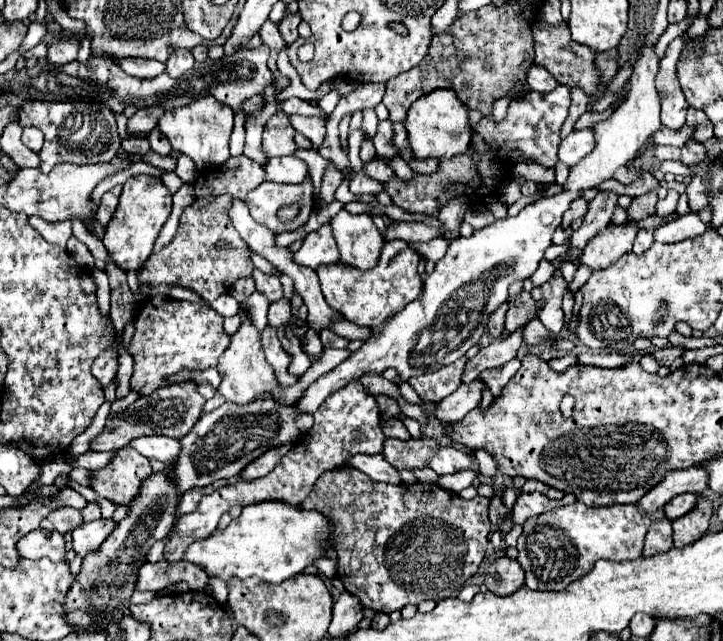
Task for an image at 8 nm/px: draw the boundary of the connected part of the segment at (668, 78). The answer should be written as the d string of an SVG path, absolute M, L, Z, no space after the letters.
M698 17L682 37L676 37L668 45L666 55L660 61L660 71L656 75L656 87L658 87L658 95L660 95L660 105L662 105L662 125L666 125L670 129L680 129L684 125L684 117L686 117L686 109L688 109L682 89L678 87L676 63L684 49L684 43L688 43L692 37L702 35L706 31L704 25L706 25L706 17Z

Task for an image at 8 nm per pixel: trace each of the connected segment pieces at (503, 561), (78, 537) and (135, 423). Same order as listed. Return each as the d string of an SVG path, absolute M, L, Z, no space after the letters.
M498 557L486 575L486 589L494 595L512 595L524 585L524 571L516 559Z
M98 519L98 521L90 521L90 523L82 523L80 527L76 527L70 535L72 535L72 547L80 557L86 557L88 553L96 551L104 539L110 535L110 531L116 527L116 523L112 519Z
M192 381L156 389L154 393L144 395L128 405L122 413L110 415L106 419L104 431L90 441L90 451L116 451L142 435L166 435L172 439L182 439L182 435L190 433L194 423L200 419L204 401L206 399L196 391L196 385Z

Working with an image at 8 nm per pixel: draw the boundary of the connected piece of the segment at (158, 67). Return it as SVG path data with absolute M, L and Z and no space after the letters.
M116 59L116 63L132 77L138 79L154 79L164 73L164 65L154 59Z

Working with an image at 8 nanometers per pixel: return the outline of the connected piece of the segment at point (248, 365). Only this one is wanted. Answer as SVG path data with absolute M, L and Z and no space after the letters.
M244 305L240 307L240 313L238 313L238 315L242 317L242 325L240 325L240 329L230 337L230 345L228 345L228 349L222 353L222 357L218 359L218 365L216 365L218 373L222 375L222 383L220 383L218 391L226 397L226 401L232 401L232 403L250 403L256 395L270 391L278 401L282 401L282 403L286 403L286 405L294 405L296 399L300 399L300 395L306 391L306 387L310 387L320 375L328 373L328 371L334 369L338 363L346 361L346 359L352 355L348 349L344 349L344 351L342 351L342 349L324 349L322 359L316 361L316 363L312 363L310 369L302 375L302 379L300 379L296 385L292 385L292 387L282 387L282 385L276 381L276 375L274 375L272 365L270 365L270 363L266 361L266 357L264 357L264 351L262 351L262 345L260 345L260 331L252 325L252 321L250 321L248 311L246 311Z

